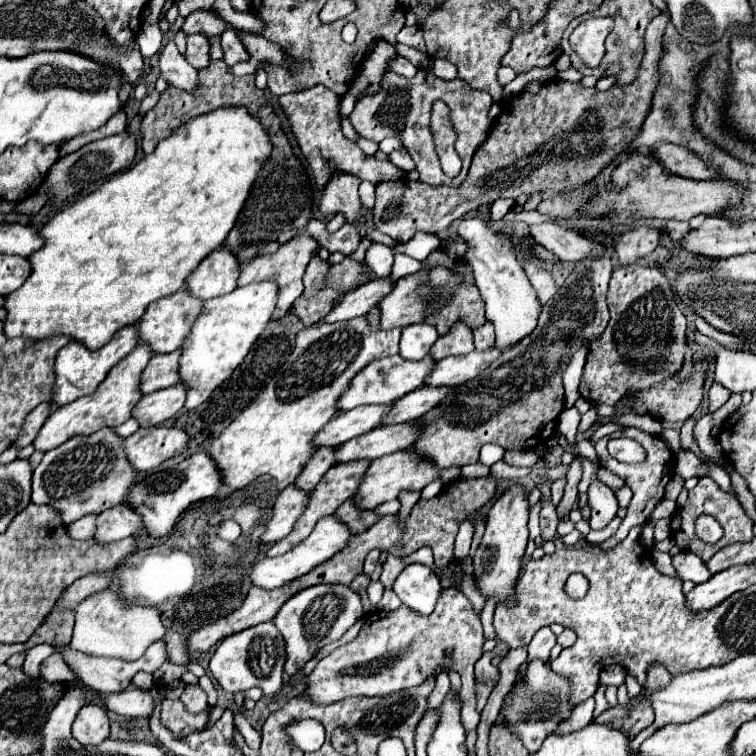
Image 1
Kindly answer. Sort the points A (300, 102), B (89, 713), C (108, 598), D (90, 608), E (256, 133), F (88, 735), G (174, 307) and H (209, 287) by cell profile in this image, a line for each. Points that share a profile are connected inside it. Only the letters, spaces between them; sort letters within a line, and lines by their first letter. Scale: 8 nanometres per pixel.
A
B F
C D
E
G
H

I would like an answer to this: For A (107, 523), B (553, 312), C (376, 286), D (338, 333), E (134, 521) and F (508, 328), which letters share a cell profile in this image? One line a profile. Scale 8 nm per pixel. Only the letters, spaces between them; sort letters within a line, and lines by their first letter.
A E
B
C
D
F

